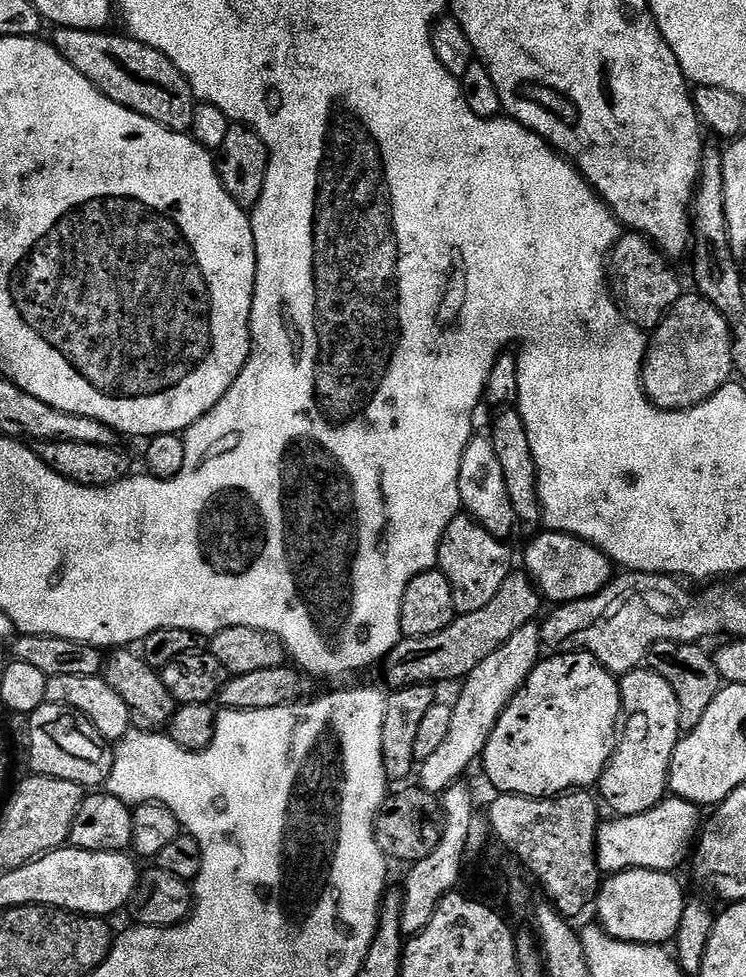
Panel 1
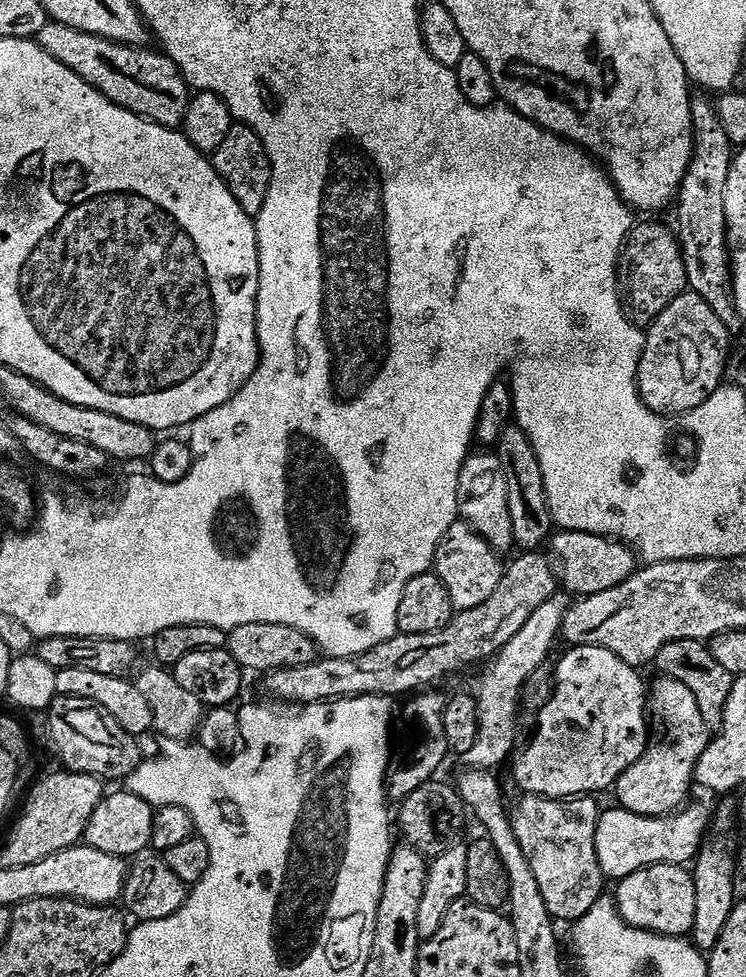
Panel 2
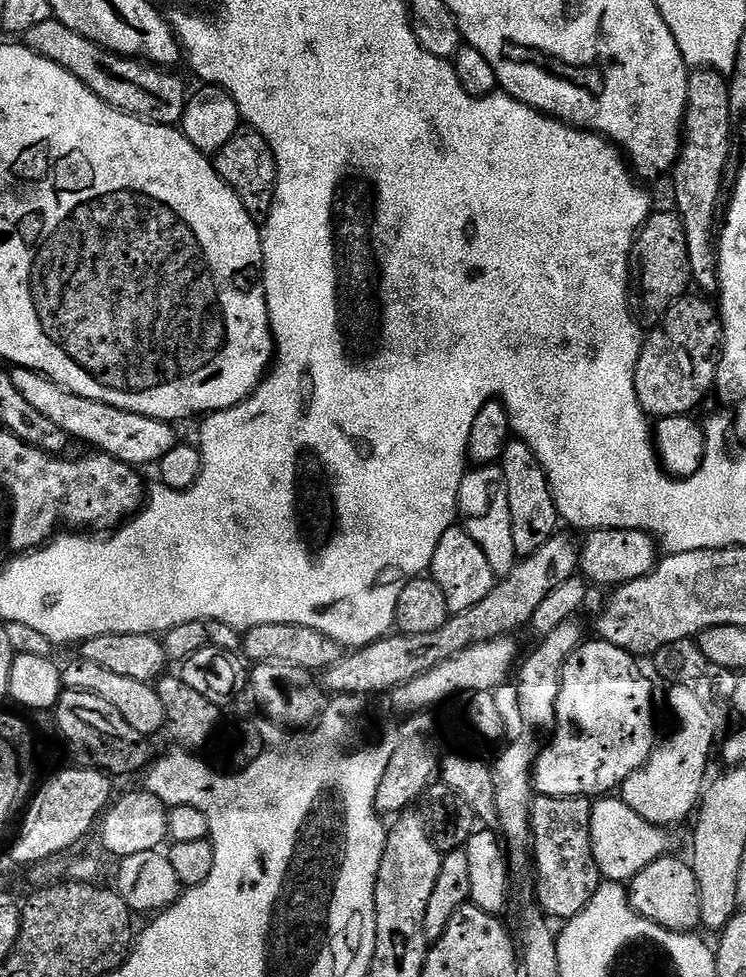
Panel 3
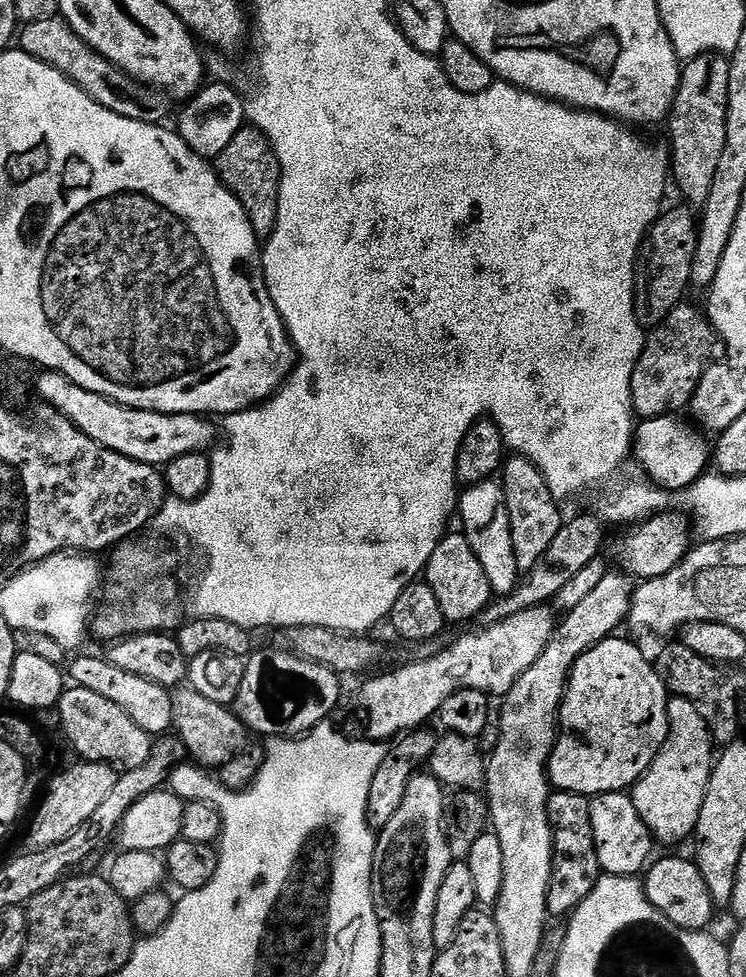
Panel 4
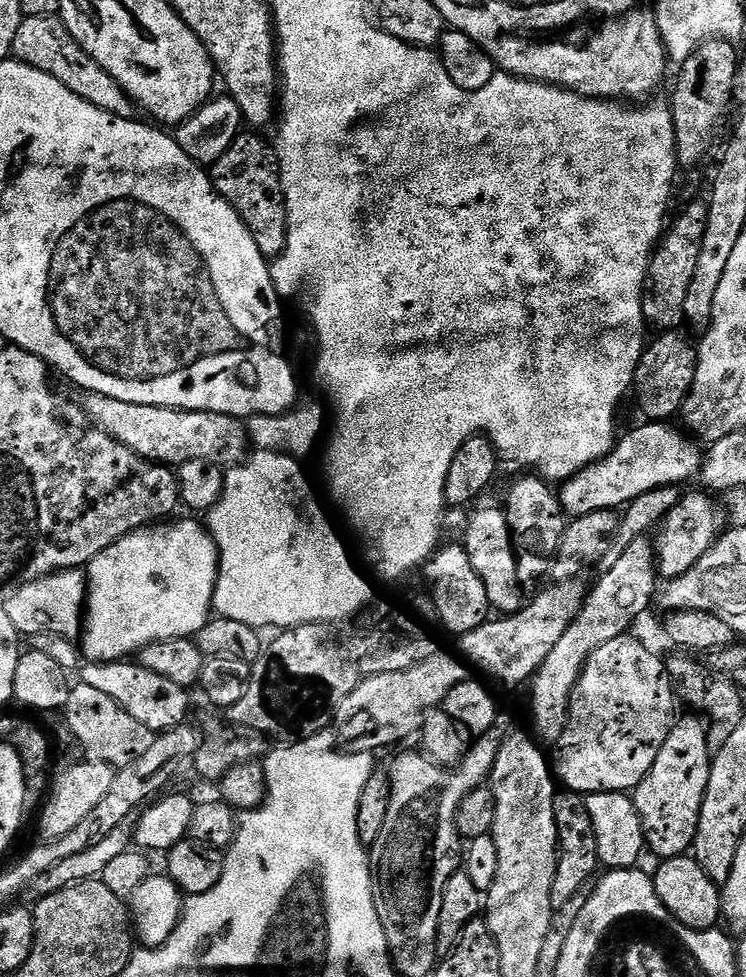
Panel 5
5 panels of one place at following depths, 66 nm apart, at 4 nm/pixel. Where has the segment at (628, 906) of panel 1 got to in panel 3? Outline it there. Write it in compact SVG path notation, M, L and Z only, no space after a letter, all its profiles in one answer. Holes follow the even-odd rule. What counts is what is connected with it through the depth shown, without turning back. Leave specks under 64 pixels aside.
M676 854L658 857L642 869L630 881L628 901L639 916L645 916L658 926L669 928L672 932L692 932L701 927L698 882L694 878L691 863L687 859L679 860L678 857Z

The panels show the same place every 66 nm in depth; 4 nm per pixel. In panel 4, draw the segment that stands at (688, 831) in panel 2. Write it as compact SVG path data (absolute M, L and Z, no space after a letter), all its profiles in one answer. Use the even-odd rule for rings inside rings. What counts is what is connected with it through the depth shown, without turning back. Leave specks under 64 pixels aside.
M611 792L593 799L590 806L595 849L598 852L601 871L610 876L639 875L647 865L646 860L652 848L654 849L654 841L648 827L635 810L631 795L624 792Z

